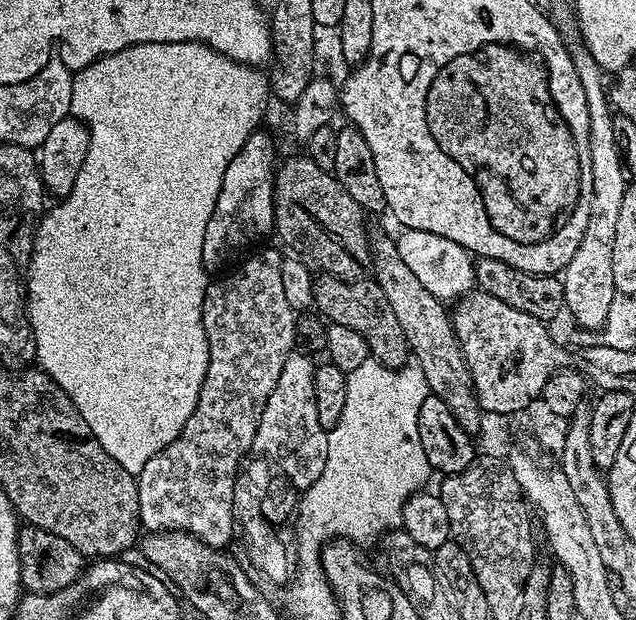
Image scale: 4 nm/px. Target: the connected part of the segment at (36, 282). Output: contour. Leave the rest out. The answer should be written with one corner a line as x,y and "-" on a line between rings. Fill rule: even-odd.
201,41
130,45
128,49
99,58
97,65
98,68
115,69
115,82
111,89
89,90
83,105
74,106
74,116
80,118
91,132
89,151
81,171
77,171
77,183
73,183
71,194
38,218
31,246
31,266
27,268
27,321
35,332
38,368
49,374
57,387
69,395
73,407
77,407
81,419
85,419
89,431
93,431
104,451
117,459
125,471
137,475
148,459
179,437
181,427
185,427
187,417
193,415
193,407
199,398
209,363
209,343
203,326
203,300
207,294
209,271
201,259
205,227
209,223
209,215
213,215
215,210
221,179
225,179
225,167
229,167
233,155
237,155
249,135
256,132
258,125
255,124
267,109
269,81
264,74
263,77
259,74
258,68
243,65

